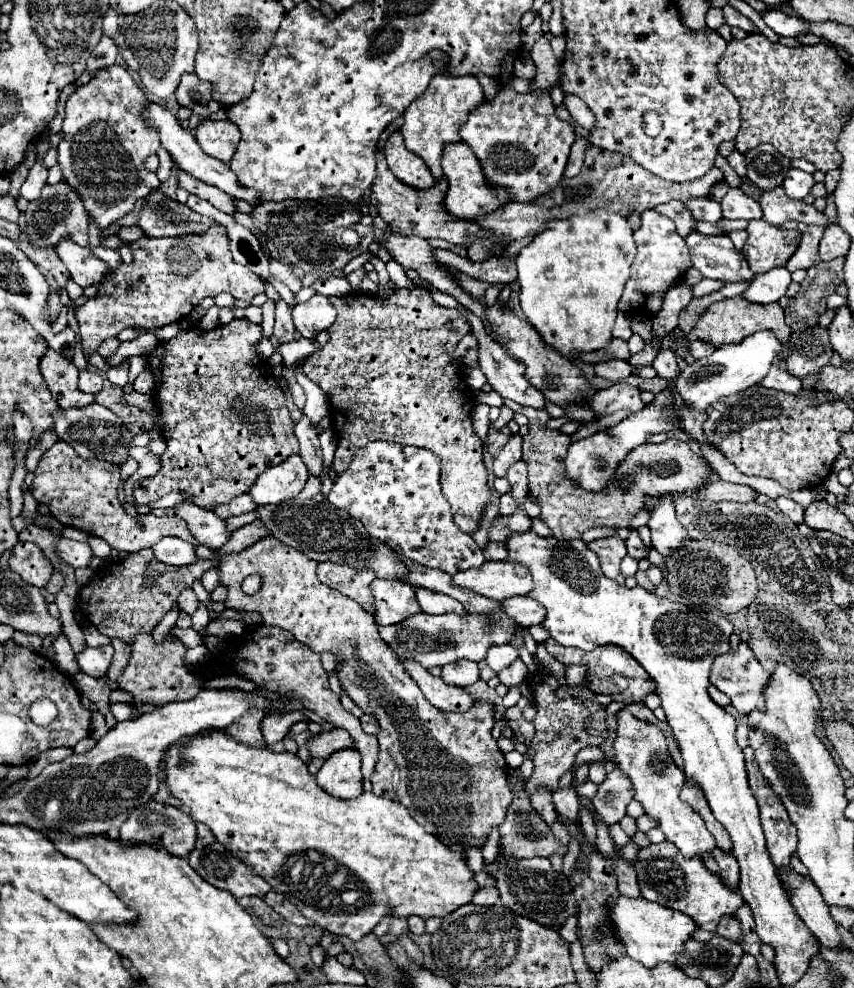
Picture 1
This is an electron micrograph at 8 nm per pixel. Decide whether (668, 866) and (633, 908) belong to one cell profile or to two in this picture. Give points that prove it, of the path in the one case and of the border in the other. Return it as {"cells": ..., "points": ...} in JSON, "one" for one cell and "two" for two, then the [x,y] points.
{"cells":"two","points":[[641,898],[659,903],[676,911],[681,911],[694,918],[694,921],[697,921],[698,930],[693,934],[693,938]]}

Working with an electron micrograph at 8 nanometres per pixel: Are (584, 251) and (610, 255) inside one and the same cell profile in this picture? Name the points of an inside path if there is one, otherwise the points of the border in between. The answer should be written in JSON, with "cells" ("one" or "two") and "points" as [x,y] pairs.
{"cells":"one","points":[[597,250]]}

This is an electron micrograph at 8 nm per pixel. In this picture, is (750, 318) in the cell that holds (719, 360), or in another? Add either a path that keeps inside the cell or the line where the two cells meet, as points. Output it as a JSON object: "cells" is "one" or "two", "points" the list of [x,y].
{"cells":"two","points":[[715,348],[722,348],[722,345],[738,344],[740,341],[746,340],[746,337],[758,331],[771,331],[781,344]]}

